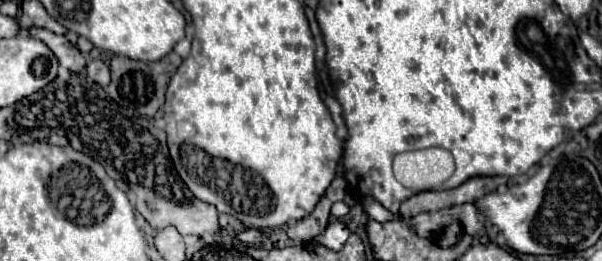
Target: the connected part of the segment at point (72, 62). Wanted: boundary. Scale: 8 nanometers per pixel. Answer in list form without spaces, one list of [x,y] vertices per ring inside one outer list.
[[[29,27],[27,31],[31,37],[43,41],[53,51],[53,55],[59,59],[59,63],[63,67],[67,67],[69,71],[79,73],[85,67],[83,55],[77,51],[77,47],[65,35],[57,35],[57,33],[51,33],[47,29],[39,29],[39,27]]]

